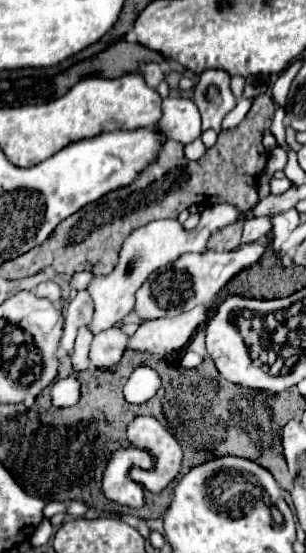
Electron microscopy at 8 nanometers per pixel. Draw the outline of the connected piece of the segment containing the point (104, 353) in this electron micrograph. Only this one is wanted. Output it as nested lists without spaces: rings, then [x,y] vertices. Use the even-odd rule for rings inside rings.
[[[110,328],[94,336],[92,346],[90,346],[90,362],[98,368],[114,368],[124,350],[126,350],[128,336],[120,328]]]

